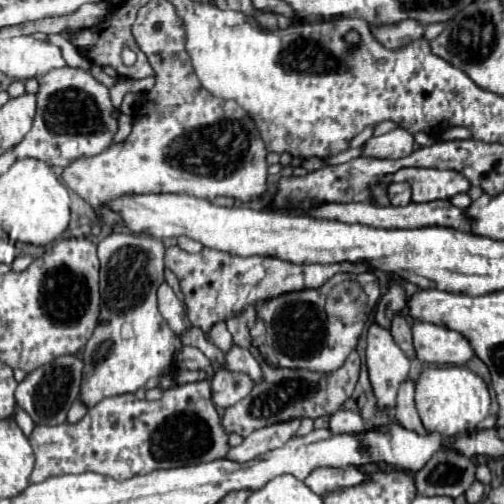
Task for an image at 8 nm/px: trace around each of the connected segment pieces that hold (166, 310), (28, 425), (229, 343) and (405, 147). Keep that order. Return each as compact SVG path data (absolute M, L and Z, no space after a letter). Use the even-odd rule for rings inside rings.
M163 283L159 287L157 297L159 297L159 311L161 311L161 315L167 319L171 331L175 331L175 335L181 337L191 327L181 301L177 299L177 295L173 293L173 289L167 283Z
M17 409L17 411L15 411L15 421L17 421L17 425L23 429L25 435L29 435L29 433L33 431L33 421L31 421L31 417L29 417L23 409Z
M215 323L213 329L211 329L211 333L209 333L209 337L225 353L227 353L227 347L233 347L233 339L231 339L231 333L227 331L225 323Z
M397 127L389 133L373 135L371 139L367 139L363 145L363 155L377 159L401 159L411 155L413 149L415 149L413 135L407 129Z

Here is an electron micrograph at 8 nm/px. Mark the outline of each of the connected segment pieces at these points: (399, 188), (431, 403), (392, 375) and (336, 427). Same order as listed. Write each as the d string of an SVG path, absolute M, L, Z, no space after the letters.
M391 183L387 187L391 205L407 205L411 203L411 185L409 183Z
M427 367L417 381L415 407L427 431L435 431L447 437L463 431L473 431L477 423L481 423L489 415L489 405L491 395L485 381L465 367Z
M377 323L367 333L365 363L379 409L393 409L397 387L407 379L409 359L393 341L391 333Z
M337 411L337 413L331 415L329 429L335 431L335 433L361 431L361 429L363 429L363 419L361 419L361 415L355 413L355 411Z

